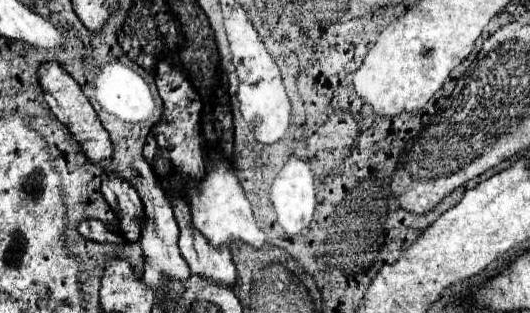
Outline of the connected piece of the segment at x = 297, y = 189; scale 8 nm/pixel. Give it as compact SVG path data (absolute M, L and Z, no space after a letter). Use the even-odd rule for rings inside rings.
M290 156L286 160L286 164L282 166L282 170L276 174L276 178L272 180L270 202L276 210L276 220L284 228L284 232L296 234L296 232L302 232L304 228L308 228L308 224L312 220L312 214L314 214L314 208L316 208L314 176L312 176L310 166L306 162L302 162L300 158Z

